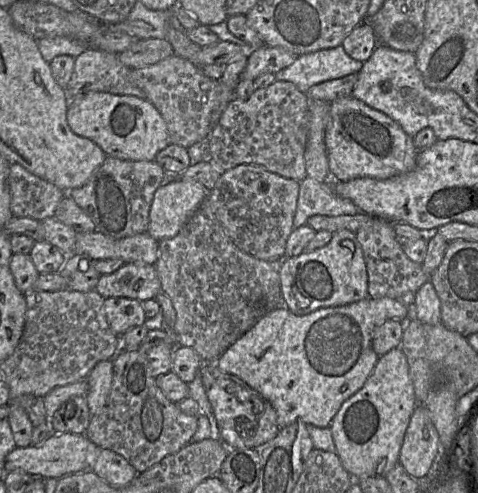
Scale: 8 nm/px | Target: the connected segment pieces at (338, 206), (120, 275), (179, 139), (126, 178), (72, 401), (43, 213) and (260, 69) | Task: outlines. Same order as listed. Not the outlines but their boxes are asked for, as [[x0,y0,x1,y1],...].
[[293,176,360,227],[95,263,161,301],[128,56,234,149],[66,156,165,240],[50,396,92,434],[10,162,65,221],[240,45,301,81]]

